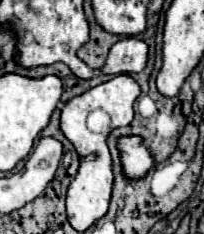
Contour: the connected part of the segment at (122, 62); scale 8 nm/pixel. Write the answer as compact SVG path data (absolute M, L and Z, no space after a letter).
M123 38L111 48L103 74L137 74L147 64L147 44L137 38Z

